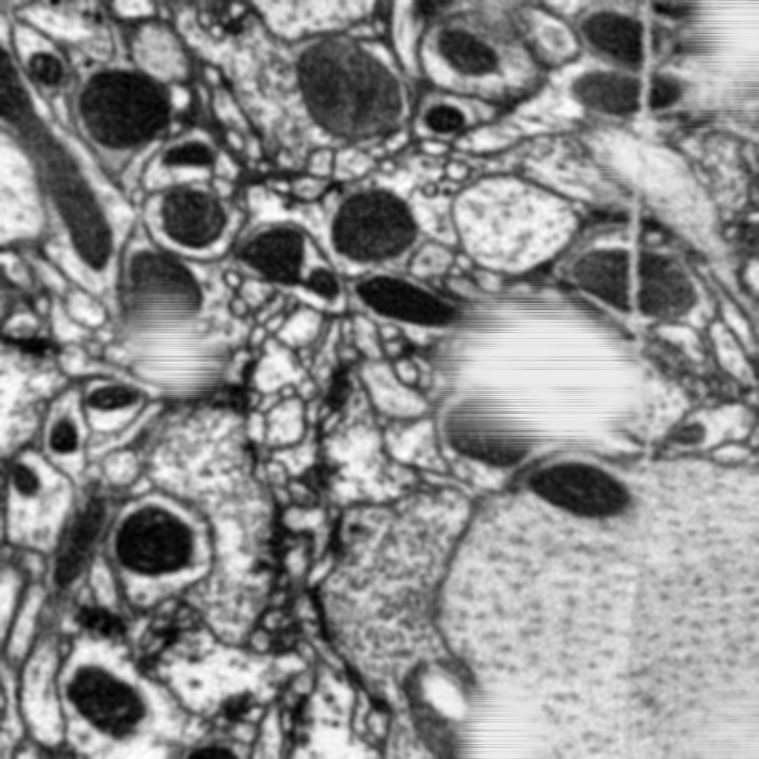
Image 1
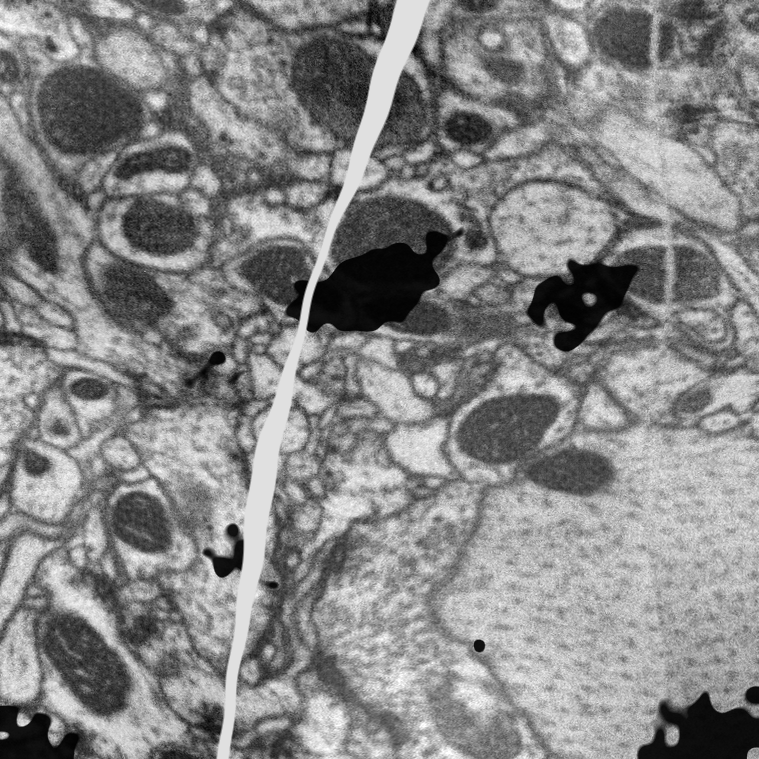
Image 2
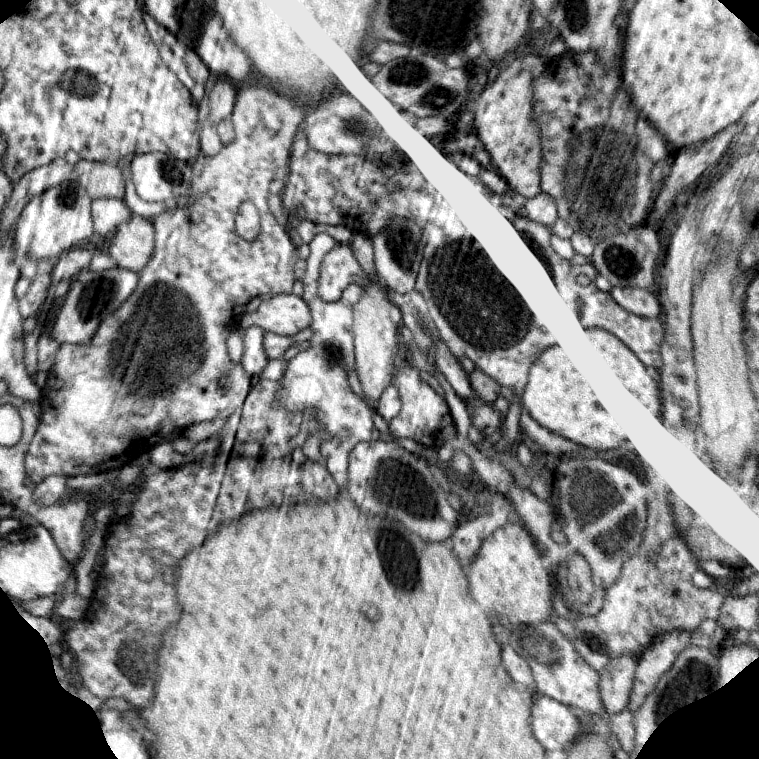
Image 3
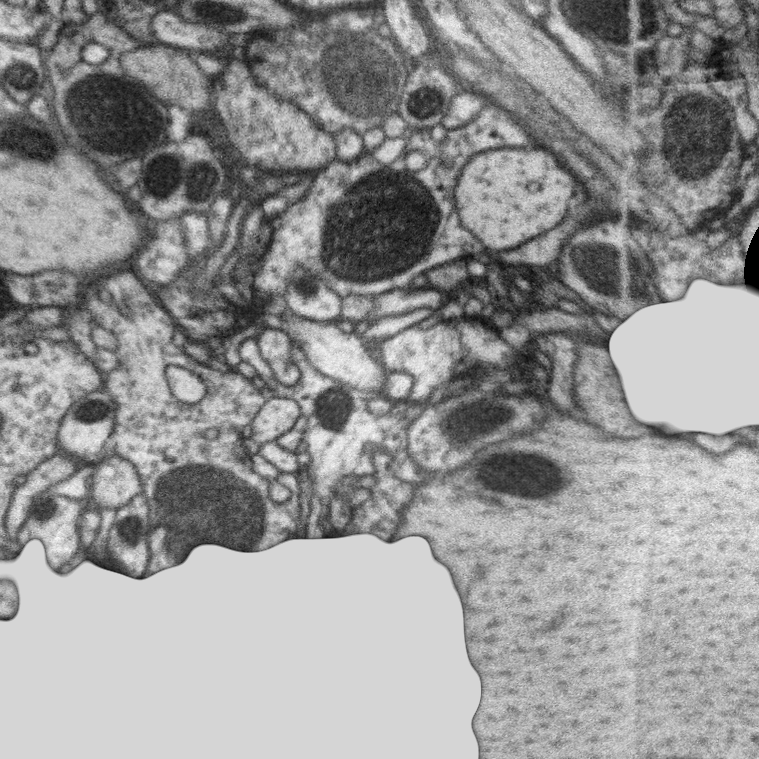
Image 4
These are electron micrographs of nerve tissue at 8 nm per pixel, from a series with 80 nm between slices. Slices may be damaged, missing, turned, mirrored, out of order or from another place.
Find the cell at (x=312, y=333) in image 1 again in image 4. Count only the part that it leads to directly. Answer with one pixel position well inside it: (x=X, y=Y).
(x=275, y=346)

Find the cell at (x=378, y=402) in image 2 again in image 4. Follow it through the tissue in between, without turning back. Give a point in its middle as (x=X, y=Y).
(x=342, y=356)

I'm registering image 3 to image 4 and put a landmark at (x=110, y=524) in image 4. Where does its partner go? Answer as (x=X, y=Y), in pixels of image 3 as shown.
(x=91, y=273)

